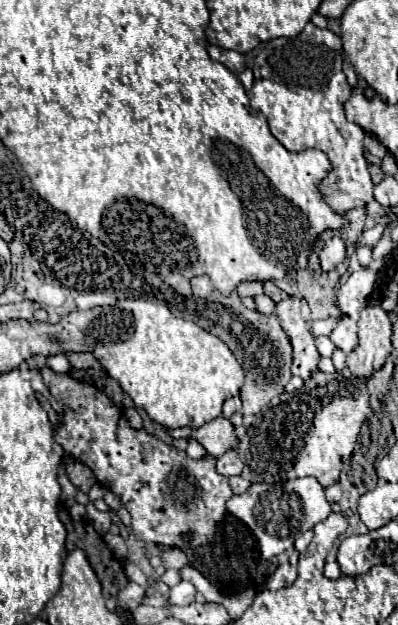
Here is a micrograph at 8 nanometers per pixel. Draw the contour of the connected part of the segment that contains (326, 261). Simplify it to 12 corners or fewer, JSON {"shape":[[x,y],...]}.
{"shape":[[338,235],[324,243],[318,269],[332,271],[346,253],[346,241]]}

